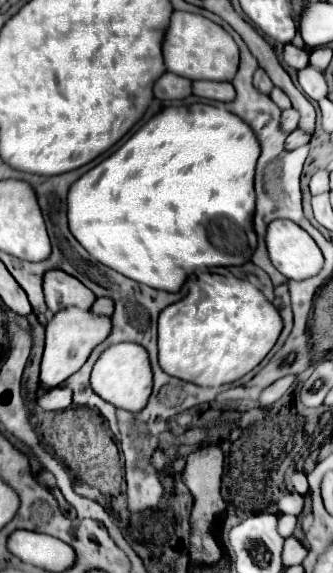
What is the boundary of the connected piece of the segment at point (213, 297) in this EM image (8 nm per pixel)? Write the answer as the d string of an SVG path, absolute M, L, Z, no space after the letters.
M215 273L197 277L187 297L165 307L159 317L159 365L167 375L201 387L233 383L257 367L275 345L283 321L251 283Z

